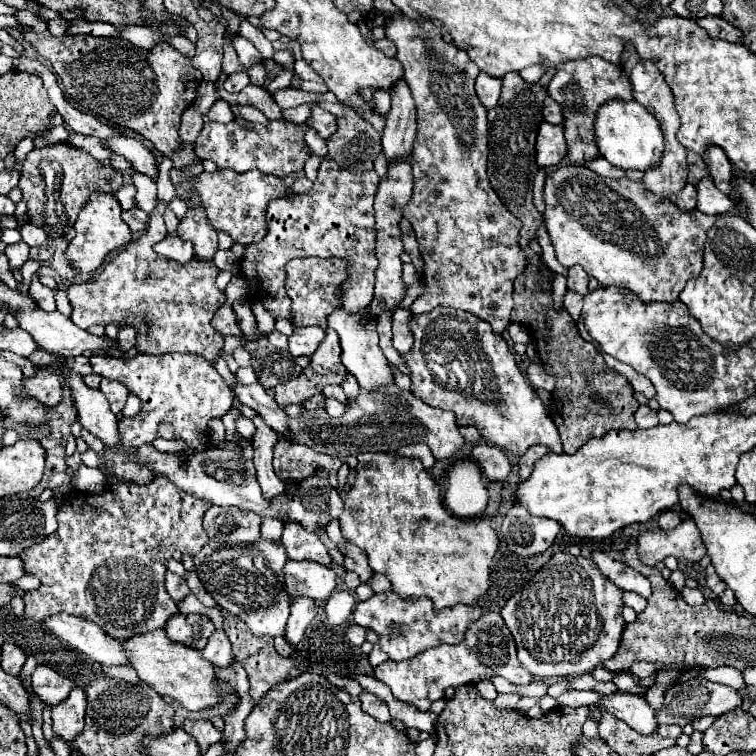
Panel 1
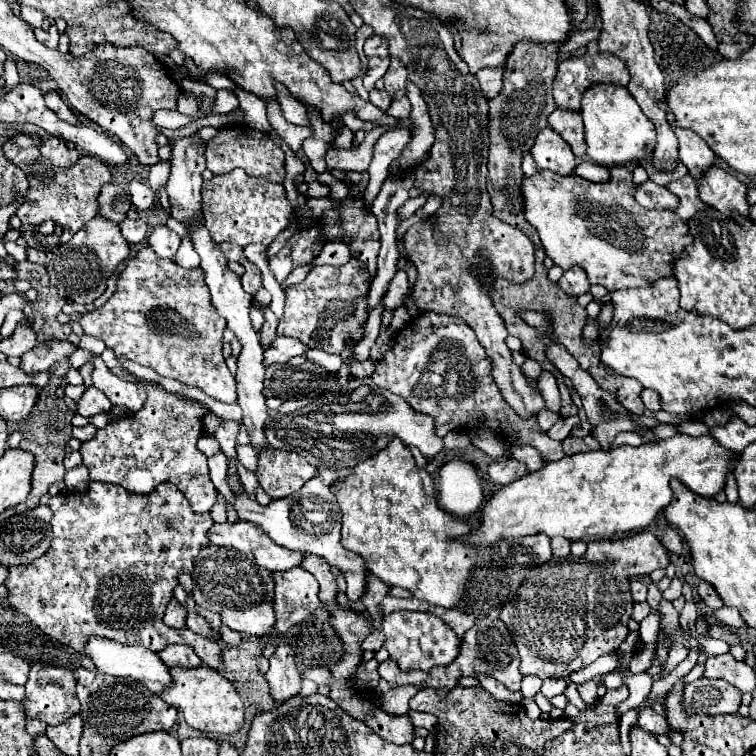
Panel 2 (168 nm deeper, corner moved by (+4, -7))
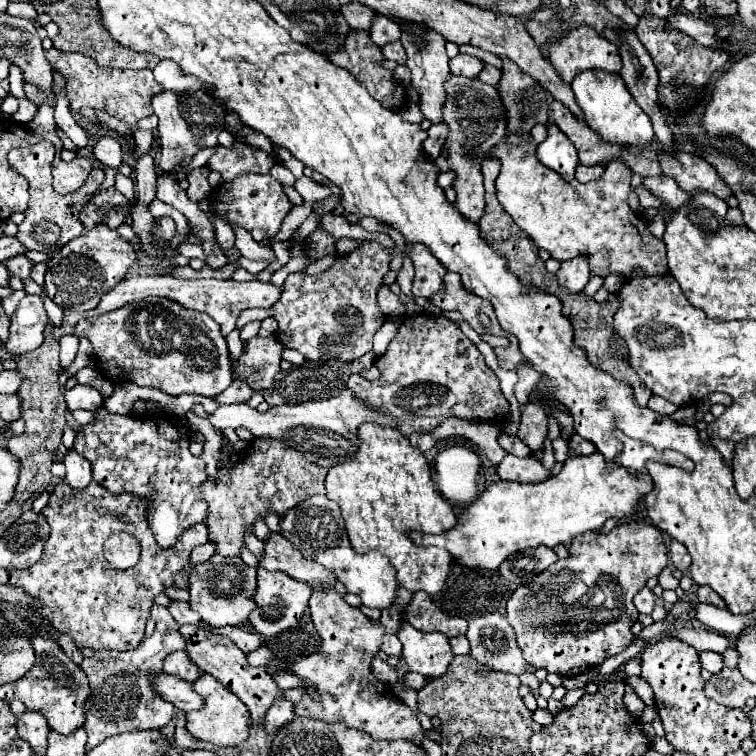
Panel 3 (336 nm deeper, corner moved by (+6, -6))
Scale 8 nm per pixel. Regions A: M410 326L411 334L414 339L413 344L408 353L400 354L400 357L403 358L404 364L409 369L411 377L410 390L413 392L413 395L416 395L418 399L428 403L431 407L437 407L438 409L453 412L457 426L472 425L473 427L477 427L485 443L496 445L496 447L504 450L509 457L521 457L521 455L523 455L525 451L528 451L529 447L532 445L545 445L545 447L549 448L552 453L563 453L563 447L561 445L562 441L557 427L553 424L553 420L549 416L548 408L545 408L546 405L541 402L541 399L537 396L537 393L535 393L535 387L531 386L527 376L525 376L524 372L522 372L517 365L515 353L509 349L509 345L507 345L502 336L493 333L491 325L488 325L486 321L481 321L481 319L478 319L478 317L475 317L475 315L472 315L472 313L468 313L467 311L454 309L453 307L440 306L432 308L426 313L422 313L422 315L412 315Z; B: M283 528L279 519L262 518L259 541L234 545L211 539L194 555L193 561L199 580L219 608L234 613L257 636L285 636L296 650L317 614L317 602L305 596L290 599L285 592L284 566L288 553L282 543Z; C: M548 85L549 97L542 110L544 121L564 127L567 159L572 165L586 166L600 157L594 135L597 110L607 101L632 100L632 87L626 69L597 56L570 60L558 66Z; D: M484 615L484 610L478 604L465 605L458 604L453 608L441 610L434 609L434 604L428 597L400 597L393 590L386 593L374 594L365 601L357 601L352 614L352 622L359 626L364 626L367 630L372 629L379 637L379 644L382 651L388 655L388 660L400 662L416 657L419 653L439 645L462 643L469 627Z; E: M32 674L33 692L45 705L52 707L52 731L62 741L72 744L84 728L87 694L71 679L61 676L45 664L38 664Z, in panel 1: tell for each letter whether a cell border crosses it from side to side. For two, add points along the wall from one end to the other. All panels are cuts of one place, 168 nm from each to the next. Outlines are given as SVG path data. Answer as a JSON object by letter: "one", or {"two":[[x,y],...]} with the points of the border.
{"A":"one","B":{"two":[[291,599],[289,601],[289,614],[284,635]]},"C":{"two":[[549,96],[561,109],[562,126]]},"D":"one","E":{"two":[[76,687],[65,698],[52,708]]}}

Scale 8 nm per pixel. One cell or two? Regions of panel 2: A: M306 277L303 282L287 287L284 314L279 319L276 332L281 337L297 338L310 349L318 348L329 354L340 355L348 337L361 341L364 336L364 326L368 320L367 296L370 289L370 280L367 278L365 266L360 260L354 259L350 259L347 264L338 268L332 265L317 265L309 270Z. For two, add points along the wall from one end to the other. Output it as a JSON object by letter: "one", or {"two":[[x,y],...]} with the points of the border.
{"A":"one"}

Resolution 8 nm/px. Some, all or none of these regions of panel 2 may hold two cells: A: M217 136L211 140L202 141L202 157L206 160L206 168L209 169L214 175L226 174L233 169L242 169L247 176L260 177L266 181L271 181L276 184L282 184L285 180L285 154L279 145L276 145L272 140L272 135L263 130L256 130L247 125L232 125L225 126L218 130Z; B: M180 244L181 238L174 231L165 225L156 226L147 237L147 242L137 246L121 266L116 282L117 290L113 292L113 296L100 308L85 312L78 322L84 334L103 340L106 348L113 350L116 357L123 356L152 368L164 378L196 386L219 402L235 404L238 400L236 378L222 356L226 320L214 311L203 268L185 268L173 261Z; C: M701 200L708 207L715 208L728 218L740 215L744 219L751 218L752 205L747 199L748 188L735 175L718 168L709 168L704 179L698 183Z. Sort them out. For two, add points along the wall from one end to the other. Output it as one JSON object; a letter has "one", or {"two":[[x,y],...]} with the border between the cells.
{"A":"one","B":{"two":[[147,242],[158,257],[172,261]]},"C":"one"}

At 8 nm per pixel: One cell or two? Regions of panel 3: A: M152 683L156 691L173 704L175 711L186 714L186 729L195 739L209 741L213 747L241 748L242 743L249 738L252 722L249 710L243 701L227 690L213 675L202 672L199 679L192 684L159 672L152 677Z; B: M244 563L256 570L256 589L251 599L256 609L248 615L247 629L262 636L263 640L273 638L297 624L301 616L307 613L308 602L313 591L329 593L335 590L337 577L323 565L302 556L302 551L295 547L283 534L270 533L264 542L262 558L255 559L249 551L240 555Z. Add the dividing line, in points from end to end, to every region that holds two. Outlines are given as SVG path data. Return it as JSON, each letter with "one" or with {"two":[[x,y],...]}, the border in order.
{"A":{"two":[[192,684],[192,687],[202,697],[205,704],[201,709],[190,710],[186,714]]},"B":{"two":[[259,559],[257,561],[263,567],[271,571],[285,572],[304,582],[312,591]]}}

